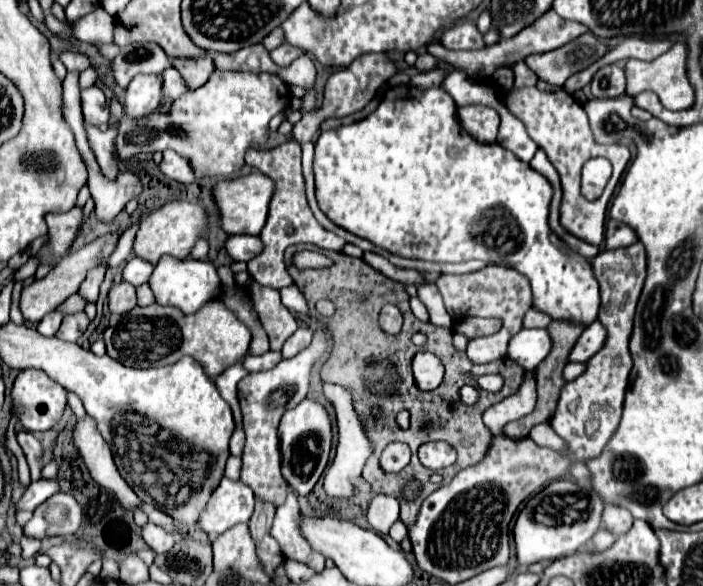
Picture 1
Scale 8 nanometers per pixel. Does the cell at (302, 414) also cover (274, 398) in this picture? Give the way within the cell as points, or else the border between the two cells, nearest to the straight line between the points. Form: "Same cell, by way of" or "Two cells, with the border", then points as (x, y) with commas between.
Two cells, with the border (290, 490), (287, 481), (285, 481), (281, 473), (278, 426), (282, 416), (289, 409), (294, 409), (294, 406), (297, 406), (303, 399), (310, 396)

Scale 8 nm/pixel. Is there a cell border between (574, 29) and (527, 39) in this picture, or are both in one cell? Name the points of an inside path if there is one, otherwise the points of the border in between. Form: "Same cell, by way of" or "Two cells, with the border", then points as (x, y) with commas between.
Same cell, by way of (557, 42)

